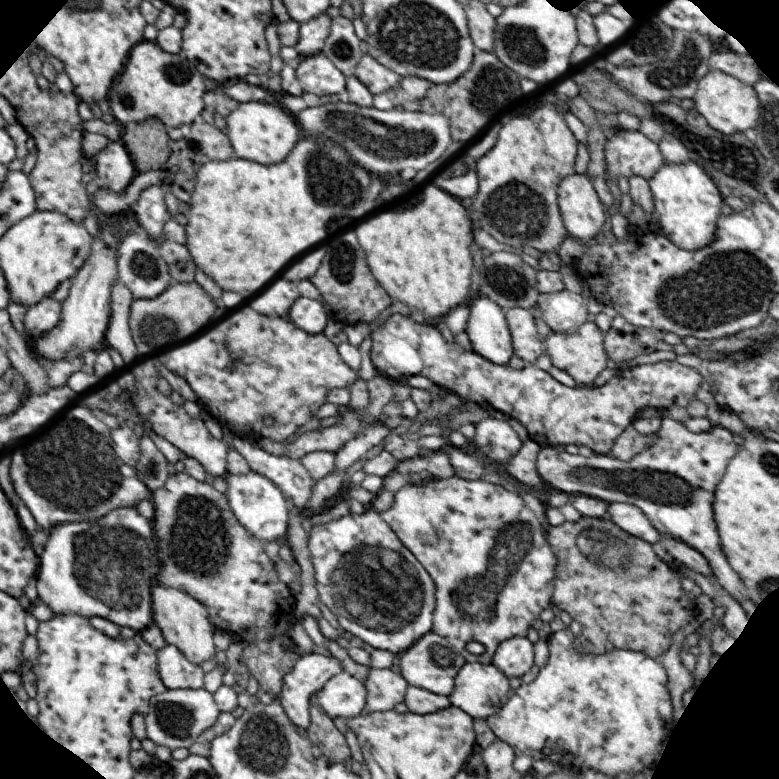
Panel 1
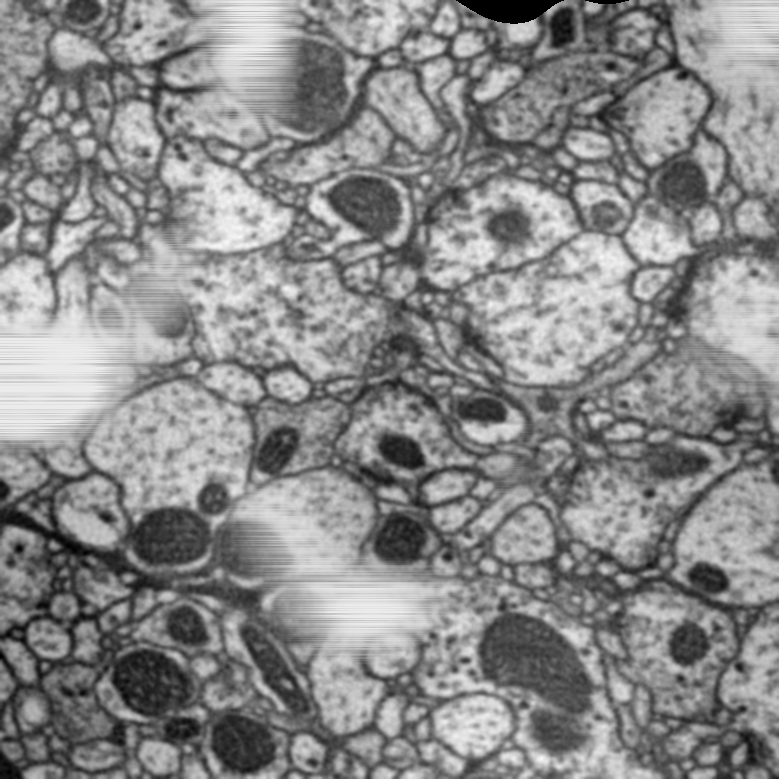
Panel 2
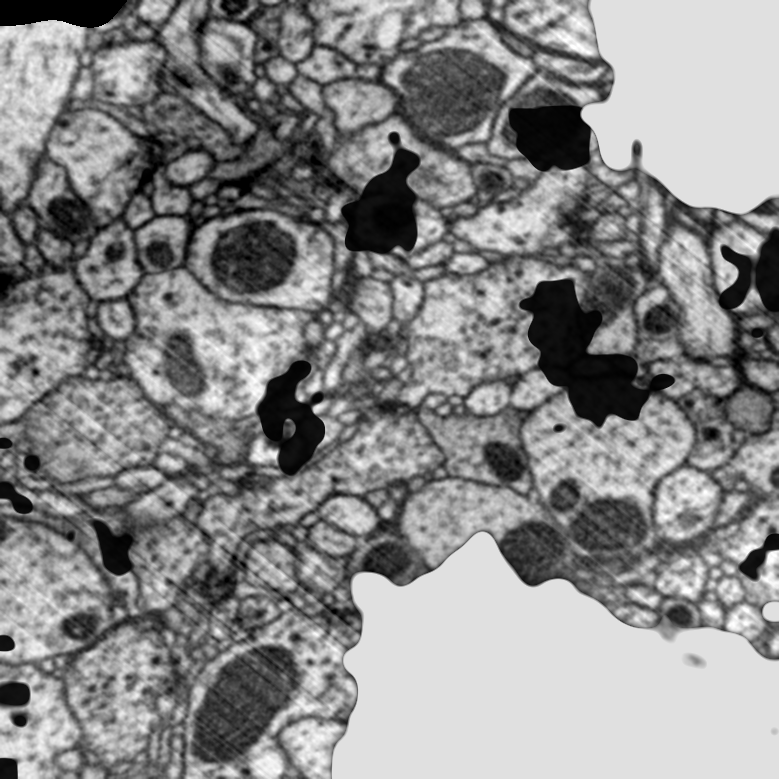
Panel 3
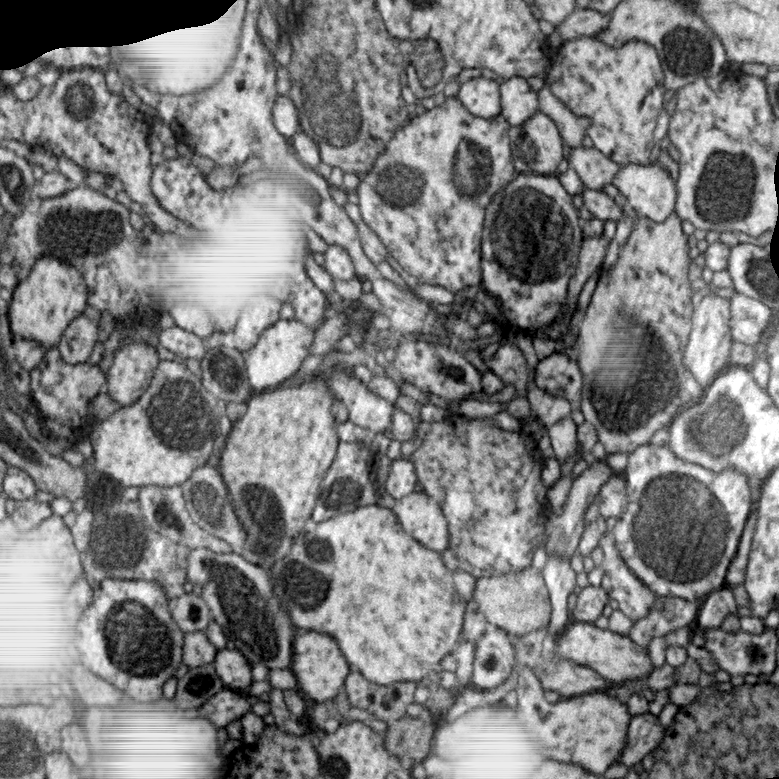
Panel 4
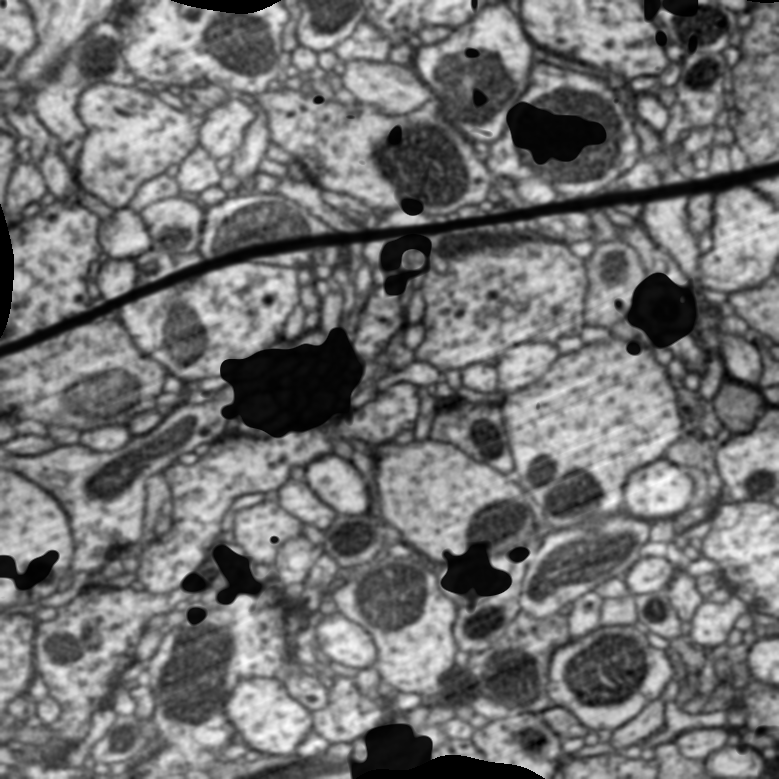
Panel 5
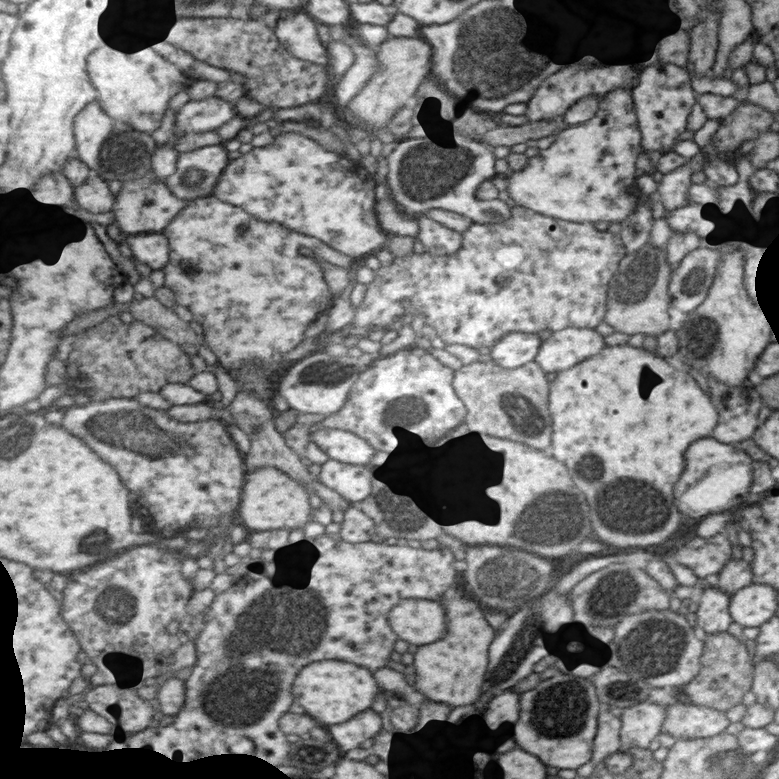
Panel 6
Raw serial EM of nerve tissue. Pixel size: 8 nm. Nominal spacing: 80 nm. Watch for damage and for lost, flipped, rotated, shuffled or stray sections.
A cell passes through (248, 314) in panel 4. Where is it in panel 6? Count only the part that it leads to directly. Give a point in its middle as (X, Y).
(354, 483)

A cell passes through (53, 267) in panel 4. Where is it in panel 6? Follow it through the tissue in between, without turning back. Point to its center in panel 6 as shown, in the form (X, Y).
(331, 691)

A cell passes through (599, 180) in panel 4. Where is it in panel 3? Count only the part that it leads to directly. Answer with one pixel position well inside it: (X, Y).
(168, 199)

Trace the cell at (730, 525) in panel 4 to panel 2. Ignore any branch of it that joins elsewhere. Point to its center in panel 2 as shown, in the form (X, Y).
(209, 113)

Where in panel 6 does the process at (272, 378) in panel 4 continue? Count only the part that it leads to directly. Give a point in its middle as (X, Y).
(344, 446)

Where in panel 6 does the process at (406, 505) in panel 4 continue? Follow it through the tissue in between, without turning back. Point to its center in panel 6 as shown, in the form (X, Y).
(561, 352)

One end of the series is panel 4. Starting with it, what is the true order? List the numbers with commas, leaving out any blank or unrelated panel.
4, 5, 1, 3, 2, 6

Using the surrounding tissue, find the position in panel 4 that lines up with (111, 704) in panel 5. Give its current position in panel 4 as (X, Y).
(36, 156)

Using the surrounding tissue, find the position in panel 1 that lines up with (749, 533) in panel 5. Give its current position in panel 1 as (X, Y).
(220, 45)

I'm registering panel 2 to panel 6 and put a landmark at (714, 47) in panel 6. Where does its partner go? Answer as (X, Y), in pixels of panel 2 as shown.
(84, 83)

